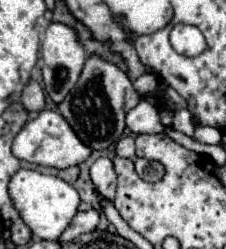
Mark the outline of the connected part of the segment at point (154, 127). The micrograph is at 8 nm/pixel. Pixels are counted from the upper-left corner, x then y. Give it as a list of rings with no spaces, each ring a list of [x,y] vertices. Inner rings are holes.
[[[145,98],[127,114],[127,128],[135,134],[163,134],[165,126],[159,120],[157,108]]]

